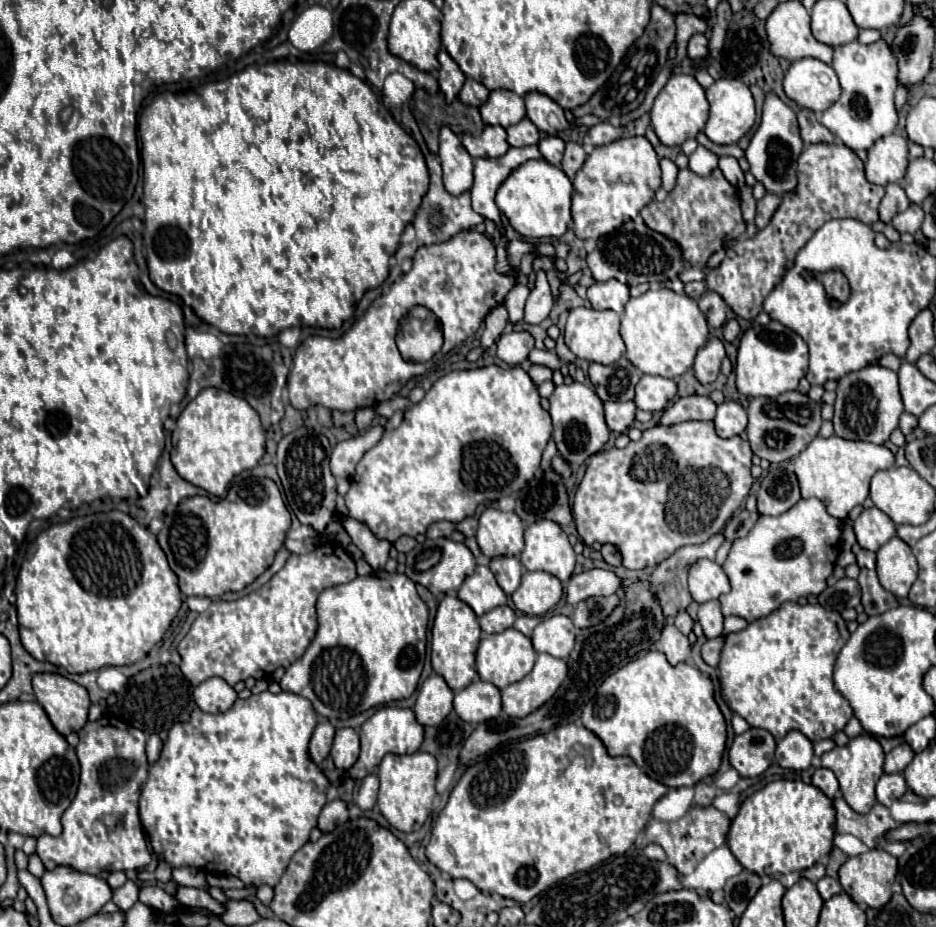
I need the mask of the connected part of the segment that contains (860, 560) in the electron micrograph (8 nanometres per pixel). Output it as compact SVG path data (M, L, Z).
M861 550L857 554L857 564L861 568L867 568L867 570L875 570L875 554L869 552L869 550Z

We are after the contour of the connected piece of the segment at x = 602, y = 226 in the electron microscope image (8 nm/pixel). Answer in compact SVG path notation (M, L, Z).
M645 136L619 138L607 146L597 146L573 180L573 222L579 238L597 240L617 226L634 219L648 205L661 184L659 158Z

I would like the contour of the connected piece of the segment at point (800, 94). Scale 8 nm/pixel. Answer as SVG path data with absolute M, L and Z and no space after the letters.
M801 58L791 62L783 80L785 94L813 112L827 110L841 96L841 84L831 68L817 58Z

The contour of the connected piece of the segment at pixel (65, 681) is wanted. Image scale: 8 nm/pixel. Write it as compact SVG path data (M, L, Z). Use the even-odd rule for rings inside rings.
M41 672L33 676L33 692L37 702L45 708L51 724L63 734L79 732L87 722L89 694L77 682L61 676Z

